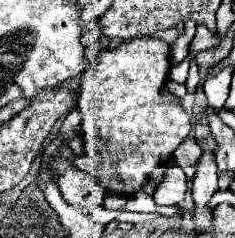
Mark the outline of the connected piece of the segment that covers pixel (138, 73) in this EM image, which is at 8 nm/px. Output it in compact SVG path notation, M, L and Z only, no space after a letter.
M136 37L130 43L124 43L112 51L104 49L100 53L100 63L84 73L78 107L84 113L80 135L84 140L85 155L83 152L80 155L89 157L90 164L86 173L93 177L92 174L96 172L98 183L108 191L122 195L142 191L148 181L148 175L172 157L172 153L178 149L178 145L188 137L192 129L190 117L182 109L180 99L176 103L162 99L162 91L166 91L166 79L170 71L168 55L170 47L164 41L154 37Z

